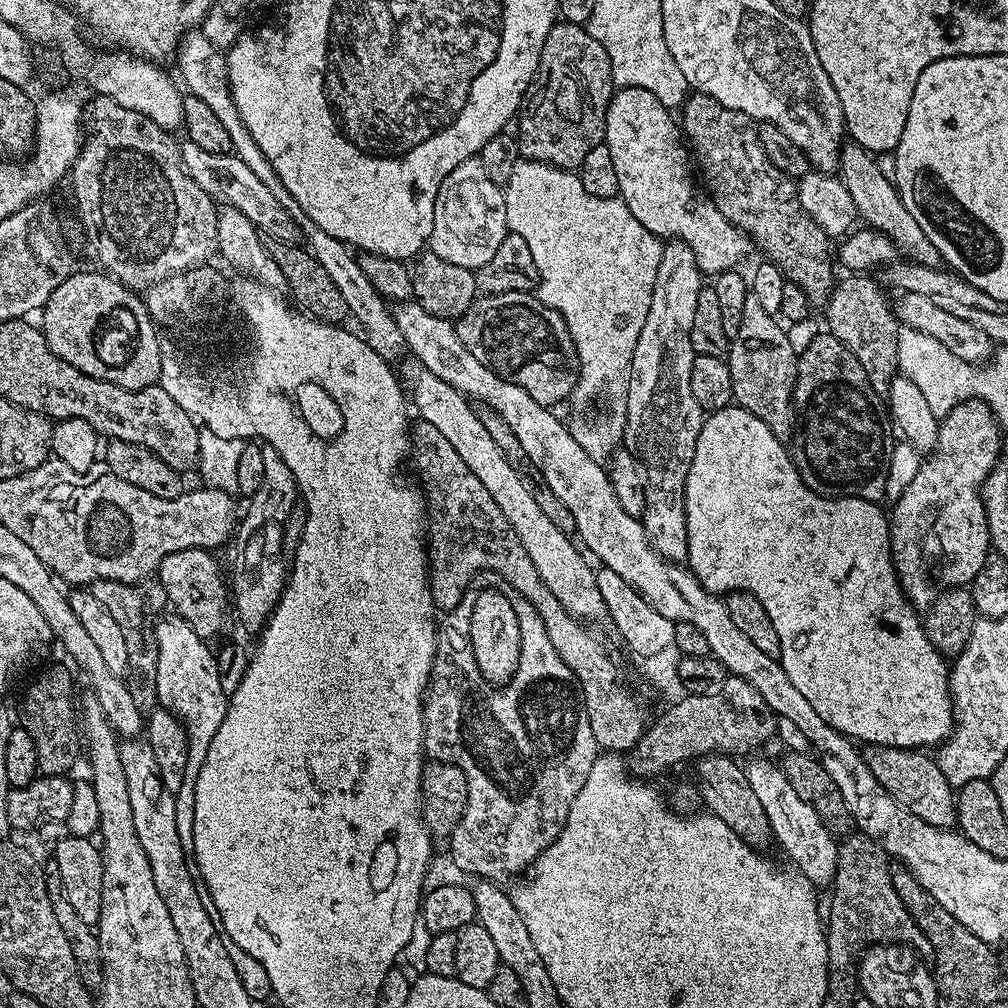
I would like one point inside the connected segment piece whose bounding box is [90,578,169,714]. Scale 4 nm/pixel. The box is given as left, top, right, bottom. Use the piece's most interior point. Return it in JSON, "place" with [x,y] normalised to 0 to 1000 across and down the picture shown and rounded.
{"place":[135,602]}

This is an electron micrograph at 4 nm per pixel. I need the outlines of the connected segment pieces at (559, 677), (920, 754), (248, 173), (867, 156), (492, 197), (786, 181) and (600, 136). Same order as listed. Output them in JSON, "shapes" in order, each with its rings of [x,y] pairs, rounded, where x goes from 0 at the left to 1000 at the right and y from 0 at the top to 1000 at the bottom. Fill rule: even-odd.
{"shapes":[[[[525,595],[511,596],[512,612],[516,618],[516,656],[510,669],[499,681],[489,681],[474,665],[464,637],[463,598],[443,608],[436,616],[433,629],[433,652],[425,681],[421,688],[421,749],[434,758],[449,758],[462,768],[464,792],[462,804],[454,815],[446,834],[448,853],[468,871],[489,875],[511,874],[515,865],[523,866],[532,852],[558,827],[565,800],[573,792],[573,784],[581,780],[585,760],[591,755],[593,743],[585,712],[581,712],[579,692],[565,661],[558,657],[550,637],[542,629],[538,613]],[[567,710],[567,724],[577,720],[577,726],[548,726],[554,736],[542,738],[542,720],[550,722],[552,712],[563,714]]],[[[861,740],[855,747],[867,772],[871,772],[876,782],[903,808],[915,812],[915,815],[923,815],[923,819],[928,821],[943,822],[948,817],[946,783],[938,776],[935,764],[920,745]]],[[[185,139],[180,142],[179,158],[187,171],[187,175],[192,177],[192,181],[196,182],[197,187],[202,191],[212,198],[222,198],[218,200],[236,207],[265,237],[270,236],[274,238],[272,240],[280,242],[289,242],[288,240],[294,238],[296,240],[299,237],[298,227],[286,209],[279,204],[275,196],[243,163],[242,159],[232,152],[224,154],[205,153],[204,149],[199,149],[196,145],[192,145],[189,140]]],[[[838,142],[833,148],[832,174],[837,180],[839,188],[843,188],[843,196],[847,196],[849,213],[854,219],[858,218],[862,227],[874,230],[879,236],[883,236],[894,251],[897,250],[902,259],[906,262],[923,264],[924,266],[934,265],[935,259],[927,240],[915,232],[915,224],[907,220],[903,208],[895,200],[893,190],[889,188],[888,182],[880,180],[874,174],[869,164],[869,155],[858,147],[852,147],[850,143]]],[[[468,155],[462,161],[450,165],[435,185],[435,196],[431,200],[431,228],[427,228],[424,245],[435,256],[450,260],[450,264],[462,264],[469,268],[482,264],[498,236],[505,233],[502,220],[500,188],[491,183],[475,155]]],[[[688,90],[680,98],[677,104],[678,111],[677,134],[685,148],[689,166],[691,163],[698,174],[702,194],[706,197],[705,205],[719,214],[727,226],[733,226],[735,231],[740,232],[741,237],[749,245],[751,242],[762,253],[759,255],[773,264],[774,269],[778,271],[779,279],[790,282],[798,289],[803,303],[820,303],[821,294],[827,285],[825,262],[821,259],[823,236],[813,227],[812,220],[808,220],[798,211],[796,204],[790,199],[791,180],[772,169],[772,165],[768,165],[764,157],[760,157],[754,144],[751,120],[745,119],[732,109],[724,109],[708,97],[691,90]]],[[[549,24],[538,46],[530,86],[514,115],[514,151],[521,159],[574,168],[577,157],[599,141],[601,109],[609,84],[605,58],[578,24]]]]}

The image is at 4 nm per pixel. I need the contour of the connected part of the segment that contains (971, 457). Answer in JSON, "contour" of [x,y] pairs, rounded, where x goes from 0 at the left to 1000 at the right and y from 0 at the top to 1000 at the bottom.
{"contour":[[[959,397],[946,407],[942,407],[933,417],[931,438],[914,459],[907,478],[895,486],[893,493],[883,504],[881,529],[885,539],[885,560],[889,563],[889,573],[897,584],[902,599],[910,605],[920,605],[940,583],[955,583],[963,580],[965,573],[974,565],[976,557],[982,552],[980,535],[980,515],[973,489],[976,475],[988,464],[992,454],[994,426],[992,418],[980,401],[972,397]]]}

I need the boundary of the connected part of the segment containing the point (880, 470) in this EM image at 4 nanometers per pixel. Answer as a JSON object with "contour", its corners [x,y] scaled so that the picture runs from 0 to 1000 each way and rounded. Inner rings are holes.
{"contour":[[[813,331],[804,340],[800,347],[796,347],[794,352],[790,354],[790,382],[786,388],[786,399],[788,402],[788,417],[792,422],[792,433],[794,429],[794,437],[787,436],[784,440],[784,451],[786,457],[790,460],[790,464],[798,473],[800,482],[804,486],[808,486],[813,492],[846,492],[847,494],[855,494],[866,498],[874,497],[877,493],[879,484],[879,470],[881,469],[881,449],[882,441],[877,441],[877,417],[879,421],[879,413],[873,410],[873,401],[871,398],[871,390],[863,383],[863,379],[859,375],[859,367],[855,367],[855,359],[851,355],[847,355],[847,351],[843,351],[843,347],[839,347],[839,343],[835,343],[835,339],[831,339],[831,335],[827,335],[823,331]]]}

